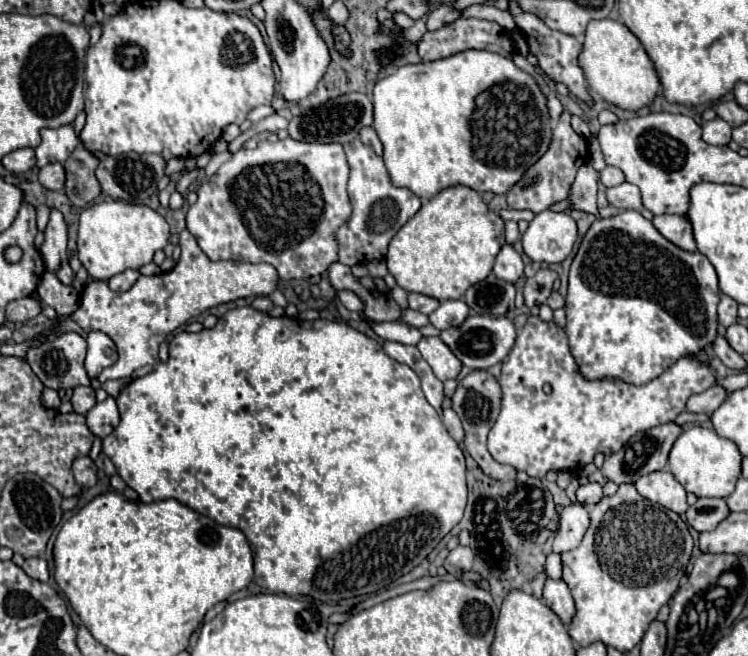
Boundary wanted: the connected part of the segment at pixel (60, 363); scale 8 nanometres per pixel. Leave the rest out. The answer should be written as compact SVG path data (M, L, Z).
M62 332L54 340L46 340L40 346L32 346L26 352L28 364L34 370L34 374L42 380L46 388L54 388L54 390L68 390L80 384L84 386L90 384L90 378L84 370L84 356L86 356L86 340L76 332Z

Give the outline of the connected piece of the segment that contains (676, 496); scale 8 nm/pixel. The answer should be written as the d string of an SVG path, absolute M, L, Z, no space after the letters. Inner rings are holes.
M658 470L638 478L636 490L650 502L656 502L668 510L674 510L676 514L684 514L688 508L684 486L668 470Z

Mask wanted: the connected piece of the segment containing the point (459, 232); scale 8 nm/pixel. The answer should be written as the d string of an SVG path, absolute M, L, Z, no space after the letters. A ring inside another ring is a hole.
M452 186L438 192L396 232L386 254L386 266L398 286L436 300L460 300L478 280L484 280L504 246L504 220L488 208L478 192Z

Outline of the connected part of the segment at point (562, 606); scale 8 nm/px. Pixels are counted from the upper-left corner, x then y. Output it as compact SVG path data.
M546 578L546 584L544 584L544 602L550 610L554 610L560 620L564 624L568 624L576 612L576 606L574 606L574 600L570 596L570 588L564 580L552 580L552 578Z

